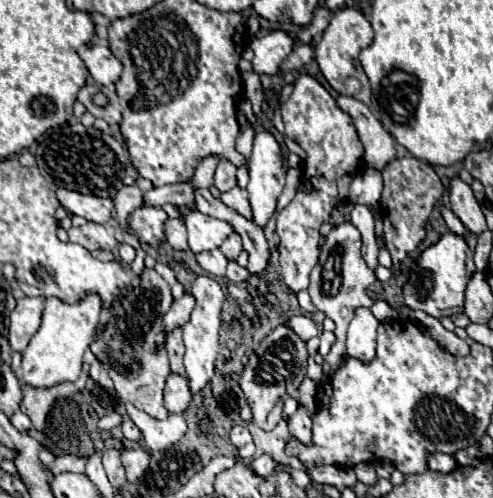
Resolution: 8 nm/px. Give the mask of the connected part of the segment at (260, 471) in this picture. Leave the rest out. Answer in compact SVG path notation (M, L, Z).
M259 456L259 458L253 458L253 462L249 464L249 468L257 476L269 476L269 474L275 472L275 460L273 458L267 458L267 456Z

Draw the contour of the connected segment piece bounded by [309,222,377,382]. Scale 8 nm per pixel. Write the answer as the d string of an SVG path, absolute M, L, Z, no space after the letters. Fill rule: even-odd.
M341 222L331 228L329 236L321 244L321 256L317 266L311 272L311 284L309 284L309 294L313 298L315 308L325 312L335 324L337 332L336 341L331 347L331 352L325 356L323 362L323 382L333 376L333 372L341 366L341 362L347 358L346 353L346 335L349 322L353 318L353 312L357 306L371 306L373 300L365 294L365 288L377 280L375 272L365 264L361 256L361 234L351 222ZM346 330L346 333L345 333Z

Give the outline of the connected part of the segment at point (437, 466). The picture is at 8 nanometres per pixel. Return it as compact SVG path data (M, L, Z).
M433 452L433 456L429 456L427 464L431 470L437 470L437 472L451 472L457 466L453 456L445 456L443 452Z

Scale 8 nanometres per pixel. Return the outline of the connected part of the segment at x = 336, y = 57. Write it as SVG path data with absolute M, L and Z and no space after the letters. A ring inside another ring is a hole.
M341 8L333 14L329 26L323 32L321 42L315 46L315 60L323 72L323 76L327 78L327 82L331 84L333 90L337 90L339 94L345 94L345 80L347 78L357 78L361 82L361 90L357 94L357 100L369 104L371 102L371 90L369 90L369 78L363 72L363 66L359 62L359 52L363 48L367 48L373 42L373 28L367 22L367 18L355 10L355 8Z

